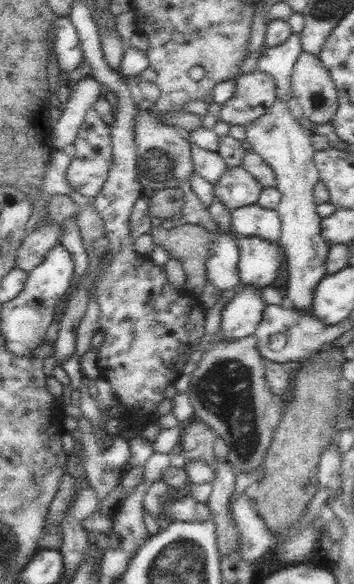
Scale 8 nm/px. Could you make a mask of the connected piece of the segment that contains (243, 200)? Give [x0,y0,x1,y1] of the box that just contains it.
[213,165,264,211]

